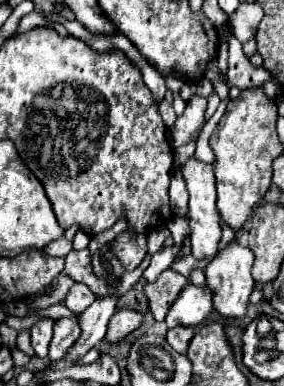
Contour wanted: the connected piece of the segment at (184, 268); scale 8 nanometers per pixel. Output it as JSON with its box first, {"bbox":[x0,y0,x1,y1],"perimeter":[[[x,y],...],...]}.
{"bbox":[171,254,210,278],"perimeter":[[[191,254],[186,256],[186,258],[176,258],[171,264],[171,268],[188,278],[190,272],[194,268],[204,269],[210,260],[196,260]]]}

